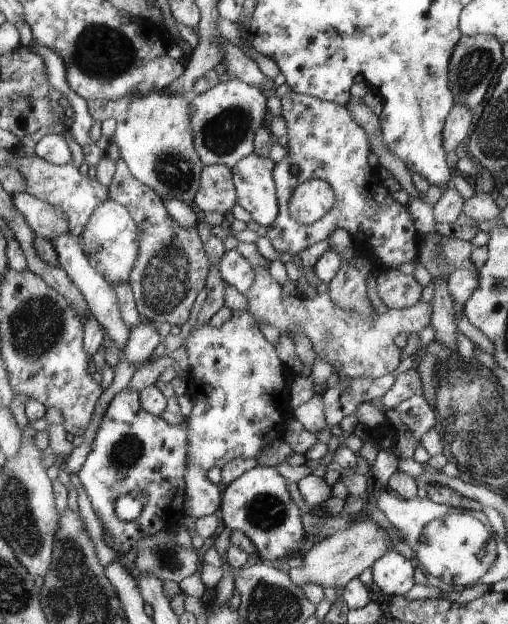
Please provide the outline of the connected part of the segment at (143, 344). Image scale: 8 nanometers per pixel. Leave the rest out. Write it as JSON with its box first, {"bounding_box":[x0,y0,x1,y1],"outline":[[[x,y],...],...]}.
{"bounding_box":[121,321,161,365],"outline":[[[151,321],[147,324],[140,322],[138,326],[131,328],[128,344],[121,350],[124,360],[133,365],[144,360],[148,361],[154,356],[152,352],[161,343],[158,329],[158,326]]]}

